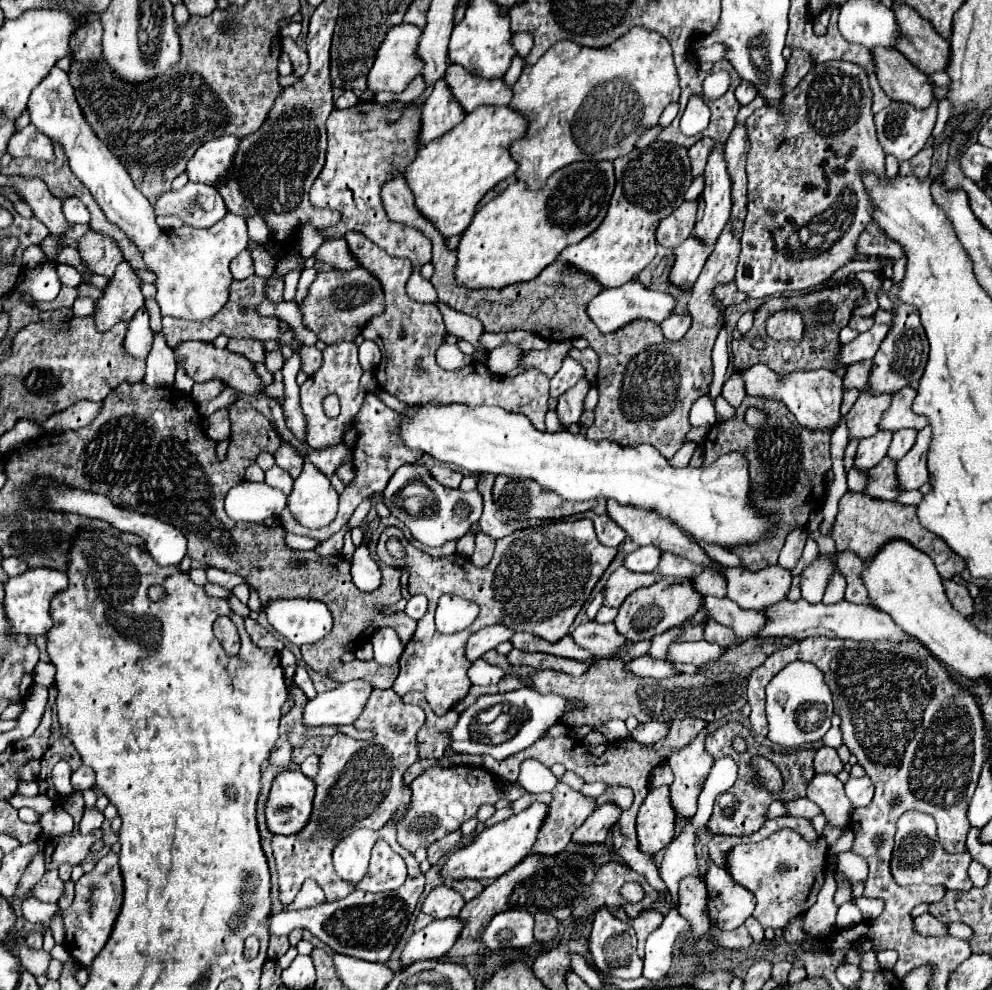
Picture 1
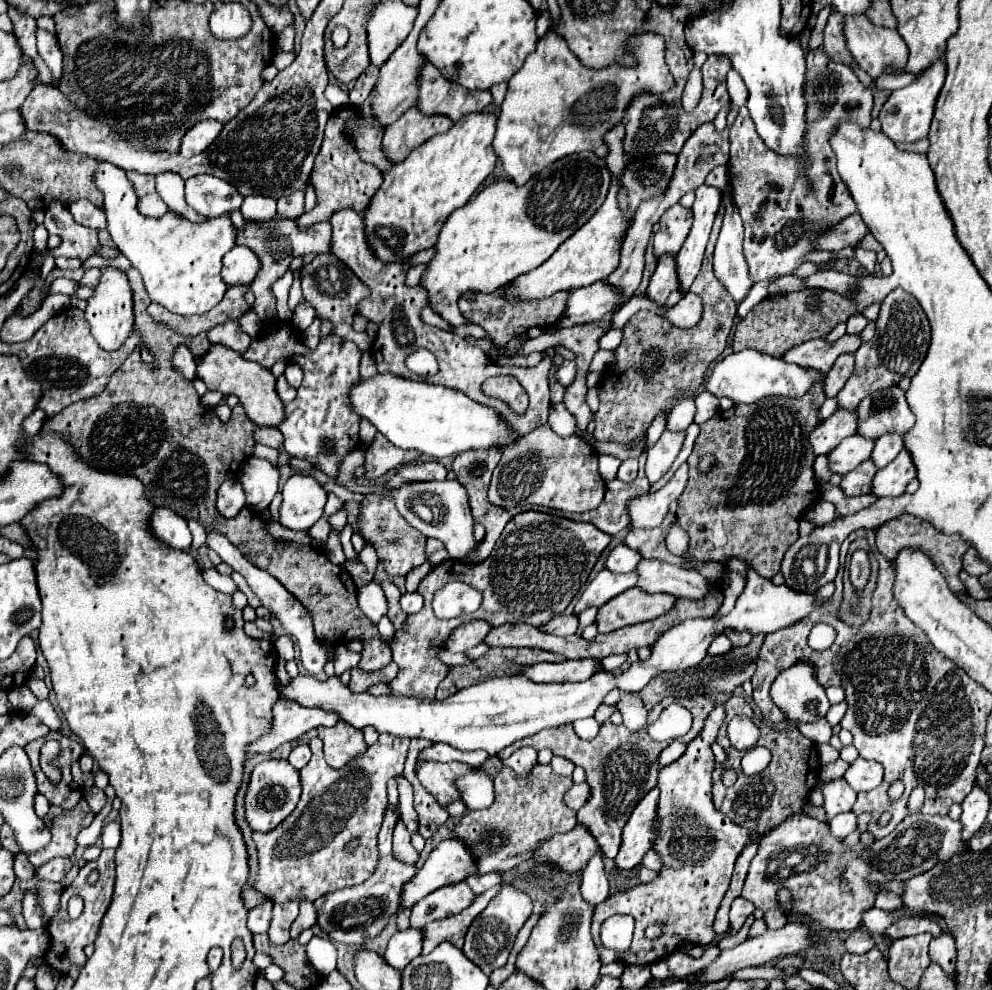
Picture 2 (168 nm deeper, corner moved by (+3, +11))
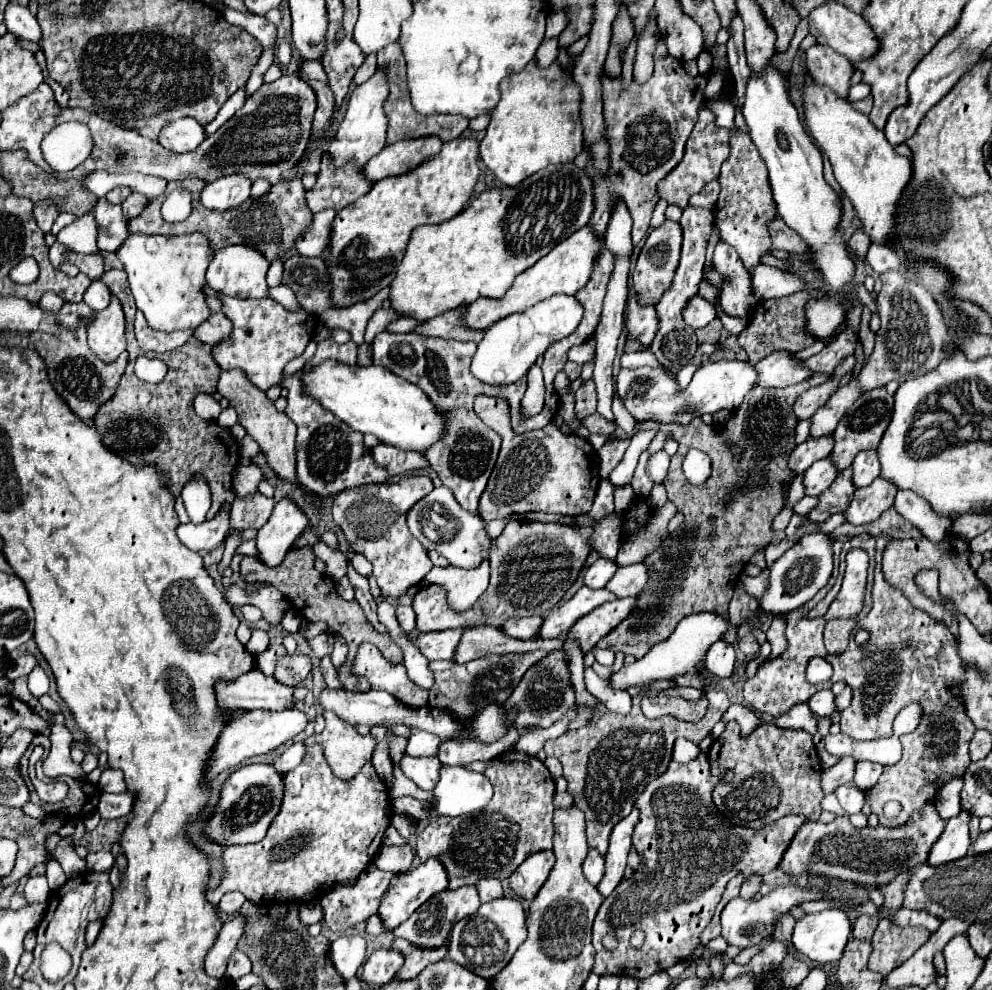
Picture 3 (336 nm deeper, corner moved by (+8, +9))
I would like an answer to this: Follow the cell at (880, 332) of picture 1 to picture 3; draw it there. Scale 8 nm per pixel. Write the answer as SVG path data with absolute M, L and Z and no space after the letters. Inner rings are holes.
M778 350L756 364L758 386L764 388L786 388L800 384L812 376L812 370L804 366L804 360L796 358L794 352Z

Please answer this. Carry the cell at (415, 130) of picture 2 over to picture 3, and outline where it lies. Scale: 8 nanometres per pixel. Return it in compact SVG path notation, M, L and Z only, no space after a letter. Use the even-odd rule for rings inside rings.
M436 136L424 138L404 138L400 142L384 146L380 154L366 162L366 178L370 182L378 182L386 176L404 174L424 162L428 156L434 156L440 150L442 142Z

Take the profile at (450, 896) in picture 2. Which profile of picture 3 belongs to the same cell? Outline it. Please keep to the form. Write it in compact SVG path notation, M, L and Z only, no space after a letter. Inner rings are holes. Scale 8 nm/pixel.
M462 886L458 890L444 890L436 896L432 896L430 900L426 900L406 922L402 922L398 928L394 928L392 934L400 936L400 938L408 938L412 944L422 946L422 948L434 948L434 946L444 944L452 926L458 920L474 914L478 910L478 906L480 906L480 898L478 898L478 892L474 886Z

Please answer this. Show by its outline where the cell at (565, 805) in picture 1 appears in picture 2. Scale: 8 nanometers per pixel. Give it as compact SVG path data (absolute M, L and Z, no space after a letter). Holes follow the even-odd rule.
M535 764L533 770L521 778L511 768L501 768L495 774L495 802L487 810L467 812L453 828L453 836L471 850L477 864L477 874L507 872L533 856L533 848L555 834L575 828L575 812L565 806L563 794L571 788L571 778L553 776L551 766Z

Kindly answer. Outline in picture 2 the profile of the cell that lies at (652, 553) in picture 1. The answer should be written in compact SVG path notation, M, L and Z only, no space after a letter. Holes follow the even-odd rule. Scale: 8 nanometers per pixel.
M621 544L609 552L609 556L605 560L605 568L611 570L613 574L625 574L625 572L633 572L639 560L641 560L641 556L637 556L637 552L633 552L631 548L625 548Z

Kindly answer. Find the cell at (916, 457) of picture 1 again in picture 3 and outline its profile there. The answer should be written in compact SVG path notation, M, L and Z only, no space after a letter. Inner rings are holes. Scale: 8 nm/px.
M876 478L870 486L858 488L850 506L844 510L844 516L852 524L866 524L876 520L884 510L892 508L896 486L892 482L884 482L884 478Z

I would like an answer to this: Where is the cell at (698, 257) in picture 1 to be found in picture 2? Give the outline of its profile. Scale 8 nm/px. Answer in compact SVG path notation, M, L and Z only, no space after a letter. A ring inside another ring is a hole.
M661 256L661 260L657 262L657 270L653 272L649 280L647 298L651 298L655 304L667 310L683 298L679 284L677 284L675 256Z

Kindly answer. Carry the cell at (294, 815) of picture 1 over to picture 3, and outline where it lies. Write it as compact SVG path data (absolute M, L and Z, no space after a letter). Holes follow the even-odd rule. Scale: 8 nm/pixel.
M246 764L238 768L224 784L218 808L204 832L208 838L220 844L254 844L264 838L272 818L280 812L280 798L284 792L284 780L272 764Z

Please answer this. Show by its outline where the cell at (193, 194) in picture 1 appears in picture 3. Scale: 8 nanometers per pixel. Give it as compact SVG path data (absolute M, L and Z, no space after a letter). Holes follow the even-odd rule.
M226 176L208 182L200 190L200 204L208 210L230 210L250 196L250 180L244 176Z

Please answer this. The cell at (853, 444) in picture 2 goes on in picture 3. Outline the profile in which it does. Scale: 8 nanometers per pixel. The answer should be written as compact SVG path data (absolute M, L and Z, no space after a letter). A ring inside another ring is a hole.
M822 458L820 462L812 464L812 468L808 468L806 476L804 476L804 486L806 486L806 494L818 496L822 494L840 474L840 470L836 470L836 466L832 466L832 458Z

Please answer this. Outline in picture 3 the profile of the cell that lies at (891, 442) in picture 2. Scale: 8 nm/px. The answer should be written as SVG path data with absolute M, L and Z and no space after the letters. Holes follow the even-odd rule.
M876 450L860 452L860 454L854 458L852 468L854 468L852 482L854 482L856 488L862 488L862 486L872 484L872 480L880 476L880 460L876 458Z

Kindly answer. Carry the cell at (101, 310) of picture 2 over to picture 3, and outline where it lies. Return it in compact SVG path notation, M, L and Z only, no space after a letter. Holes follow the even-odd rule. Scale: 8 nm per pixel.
M112 294L110 304L100 310L92 312L92 326L88 326L88 346L90 350L104 362L116 360L124 350L126 350L126 336L124 336L124 312L120 306L120 300Z

